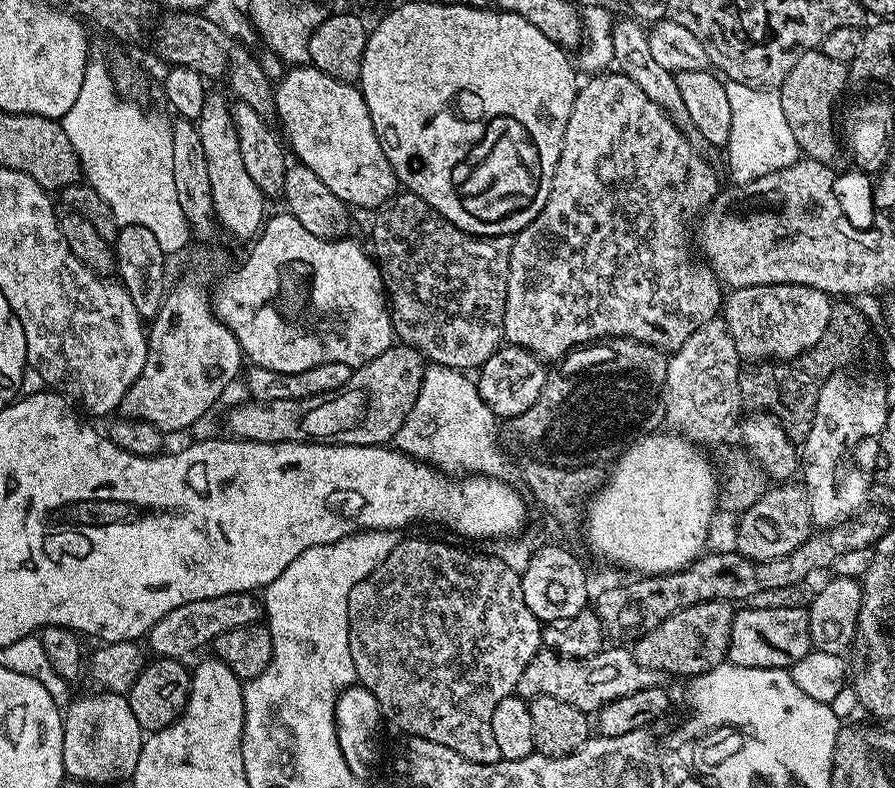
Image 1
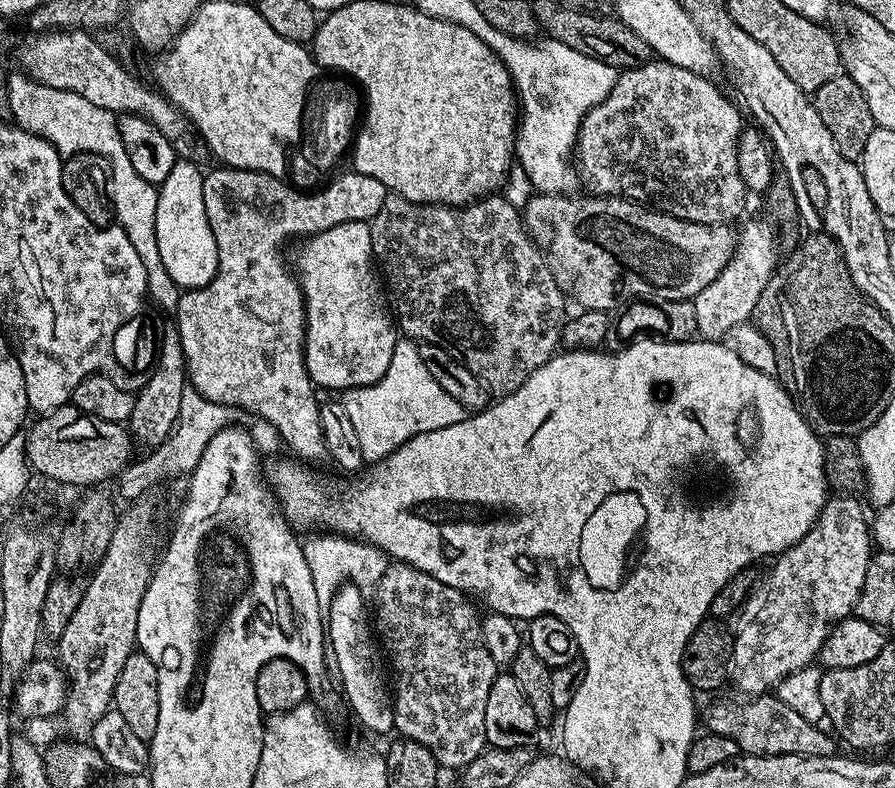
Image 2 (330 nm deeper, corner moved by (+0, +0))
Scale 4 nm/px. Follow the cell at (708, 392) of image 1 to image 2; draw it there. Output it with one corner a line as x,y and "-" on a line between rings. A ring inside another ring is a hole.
752,220
744,229
739,229
736,253
730,262
692,300
696,315
696,330
703,339
723,341
726,330
739,324
747,324
759,309
762,290
771,282
776,264
776,232
764,220

